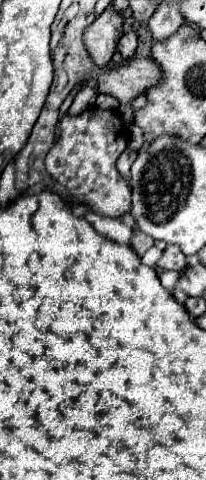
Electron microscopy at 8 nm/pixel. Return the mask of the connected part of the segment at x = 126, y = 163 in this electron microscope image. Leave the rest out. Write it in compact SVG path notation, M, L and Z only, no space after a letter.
M125 149L124 152L119 156L116 166L121 174L121 176L126 179L130 180L131 178L131 165L137 158L138 151L129 151L128 149Z

